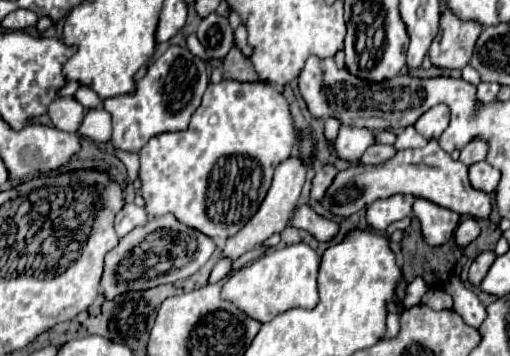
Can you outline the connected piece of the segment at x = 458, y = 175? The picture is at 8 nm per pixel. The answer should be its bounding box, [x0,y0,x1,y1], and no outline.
[323,140,493,218]

